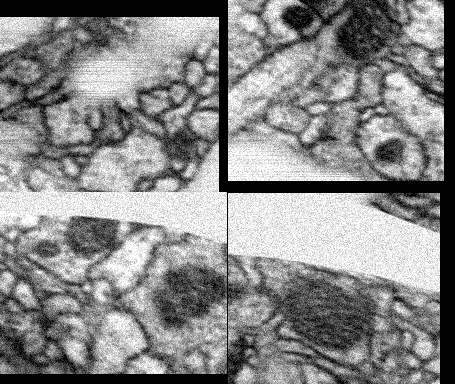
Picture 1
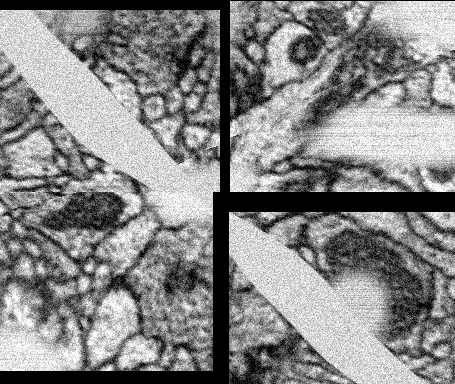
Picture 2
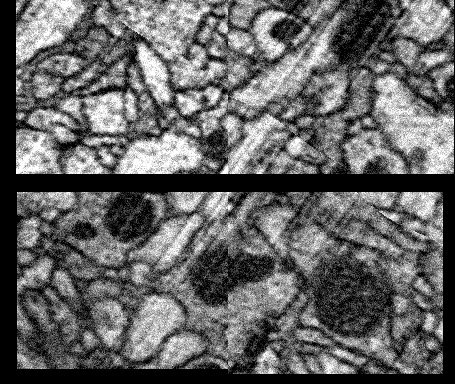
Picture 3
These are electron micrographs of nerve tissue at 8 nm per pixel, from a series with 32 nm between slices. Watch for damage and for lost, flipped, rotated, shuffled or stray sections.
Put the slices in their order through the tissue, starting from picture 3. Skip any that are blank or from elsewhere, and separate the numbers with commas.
3, 1, 2

